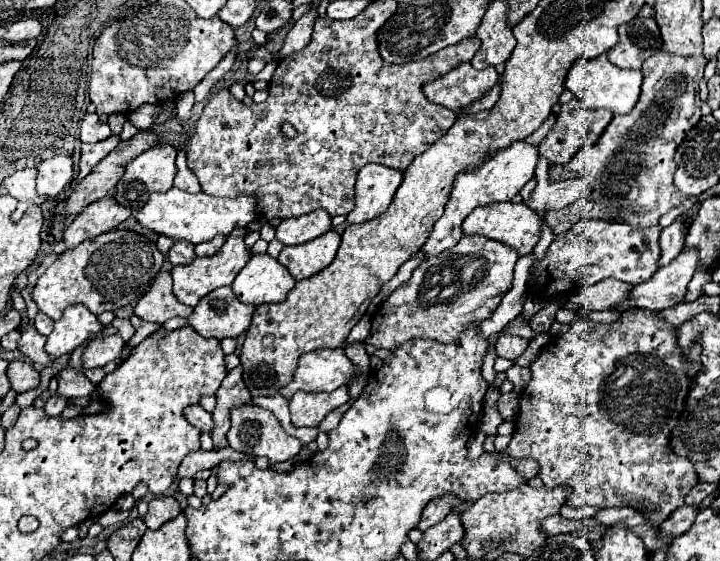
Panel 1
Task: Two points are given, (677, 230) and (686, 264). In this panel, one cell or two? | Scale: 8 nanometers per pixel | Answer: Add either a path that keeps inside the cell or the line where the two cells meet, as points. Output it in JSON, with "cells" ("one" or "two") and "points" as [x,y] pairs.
{"cells":"two","points":[[659,267],[667,266],[668,264],[670,264],[672,260],[675,260],[677,257],[679,257],[679,255],[683,252],[684,249]]}

